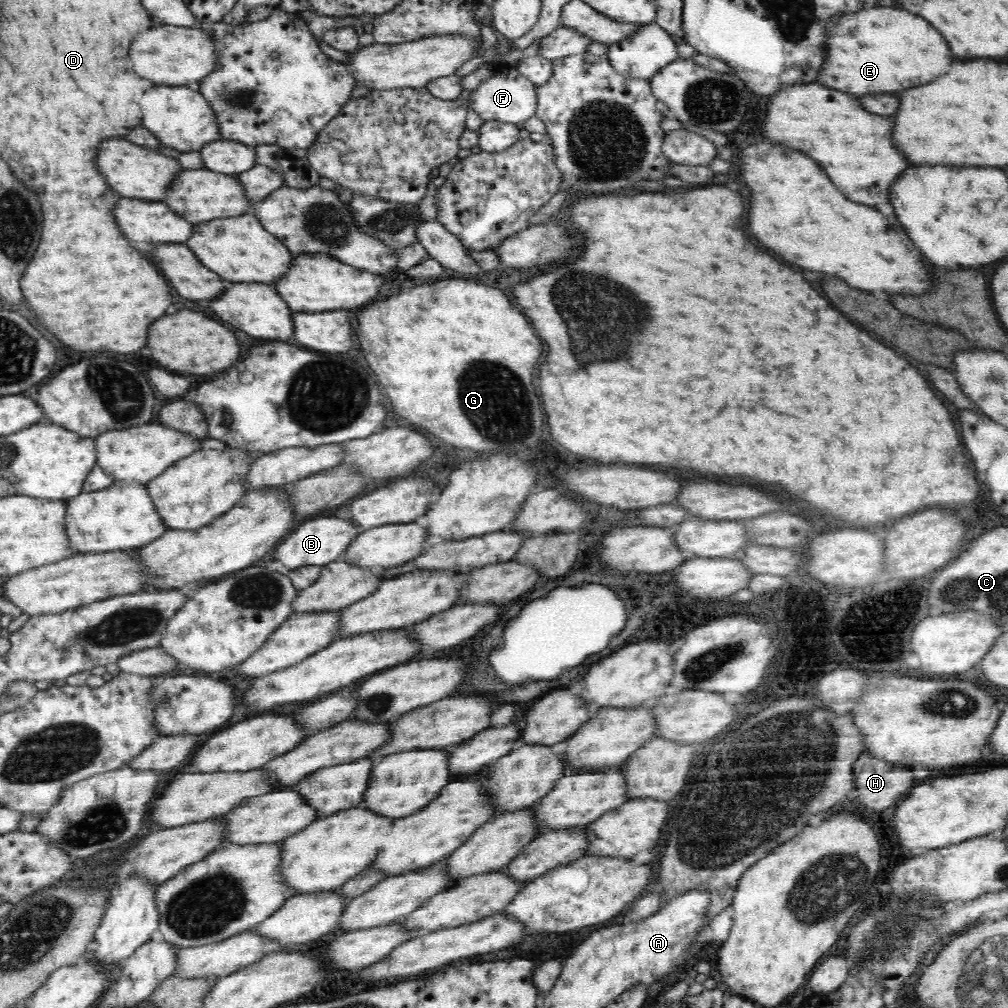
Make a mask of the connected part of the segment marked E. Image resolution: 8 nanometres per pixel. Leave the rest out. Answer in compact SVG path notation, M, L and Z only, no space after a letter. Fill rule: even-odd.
M868 7L862 14L850 13L848 18L840 18L836 26L834 33L838 32L838 38L830 42L830 58L826 60L826 74L822 78L826 78L826 86L848 94L904 92L930 84L948 74L956 60L950 44L932 24L904 8Z

